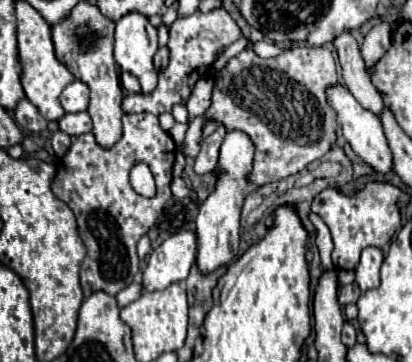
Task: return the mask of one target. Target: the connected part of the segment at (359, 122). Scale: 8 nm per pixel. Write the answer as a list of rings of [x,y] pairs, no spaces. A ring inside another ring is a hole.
[[[342,83],[330,85],[330,87],[326,89],[326,101],[328,101],[330,107],[336,111],[338,125],[340,125],[346,141],[350,143],[352,151],[354,151],[358,157],[362,157],[362,159],[364,159],[370,167],[374,167],[376,171],[388,173],[388,171],[392,169],[392,153],[390,153],[390,147],[388,147],[388,143],[386,143],[380,117],[374,115],[372,111],[366,111],[366,109],[354,99],[354,95],[350,95],[350,91],[346,91],[346,87],[344,87]]]

